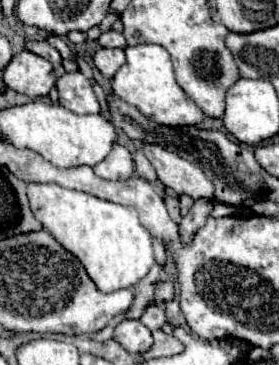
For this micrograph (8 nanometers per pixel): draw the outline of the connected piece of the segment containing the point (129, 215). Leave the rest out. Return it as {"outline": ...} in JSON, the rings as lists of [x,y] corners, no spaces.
{"outline":[[[27,183],[31,211],[43,227],[85,267],[97,289],[113,293],[133,287],[153,267],[151,235],[139,223],[135,209],[99,199],[91,193],[65,189],[55,183]]]}

